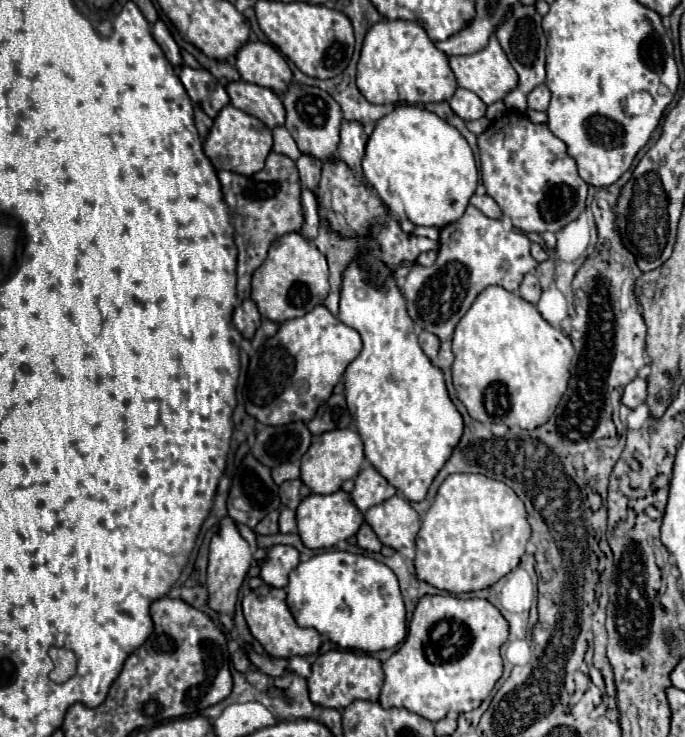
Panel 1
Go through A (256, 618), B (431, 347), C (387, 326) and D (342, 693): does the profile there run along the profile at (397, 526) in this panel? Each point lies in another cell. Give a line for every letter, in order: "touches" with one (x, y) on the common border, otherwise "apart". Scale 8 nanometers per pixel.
A: apart
B: apart
C: touches (404, 497)
D: apart

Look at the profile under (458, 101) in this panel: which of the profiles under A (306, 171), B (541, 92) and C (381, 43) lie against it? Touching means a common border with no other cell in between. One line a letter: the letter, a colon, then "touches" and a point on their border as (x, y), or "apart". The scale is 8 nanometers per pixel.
A: apart
B: apart
C: touches (453, 93)

